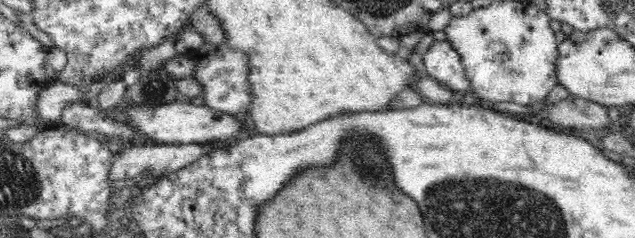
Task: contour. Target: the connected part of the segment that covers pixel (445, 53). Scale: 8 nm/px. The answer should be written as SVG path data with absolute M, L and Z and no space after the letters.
M434 40L423 55L423 63L428 75L437 79L444 87L456 91L470 89L470 81L460 54L448 40Z

